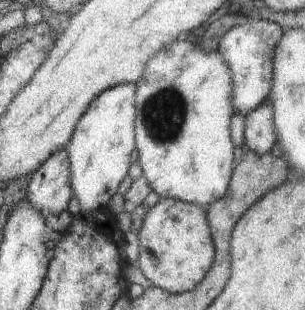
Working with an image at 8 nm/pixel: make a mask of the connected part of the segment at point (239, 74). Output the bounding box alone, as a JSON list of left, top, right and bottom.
[218,17,283,116]

